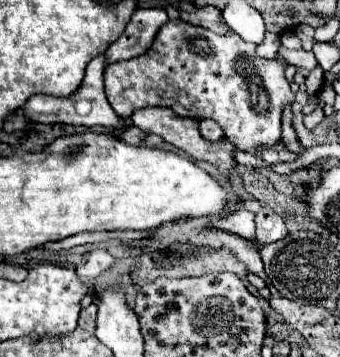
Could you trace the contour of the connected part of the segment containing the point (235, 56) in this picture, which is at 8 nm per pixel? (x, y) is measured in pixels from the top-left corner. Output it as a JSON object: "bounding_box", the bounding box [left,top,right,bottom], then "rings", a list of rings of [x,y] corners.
{"bounding_box":[104,20,296,152],"rings":[[[168,20],[156,34],[152,46],[144,56],[108,64],[104,70],[106,98],[114,112],[122,118],[130,118],[136,108],[144,106],[168,106],[178,116],[204,120],[212,118],[224,130],[238,150],[254,152],[258,146],[272,146],[280,142],[280,120],[286,104],[294,104],[296,96],[290,90],[290,82],[284,76],[284,66],[274,58],[266,60],[256,54],[256,44],[242,40],[236,32],[216,34],[202,26],[186,24],[184,20]]]}

